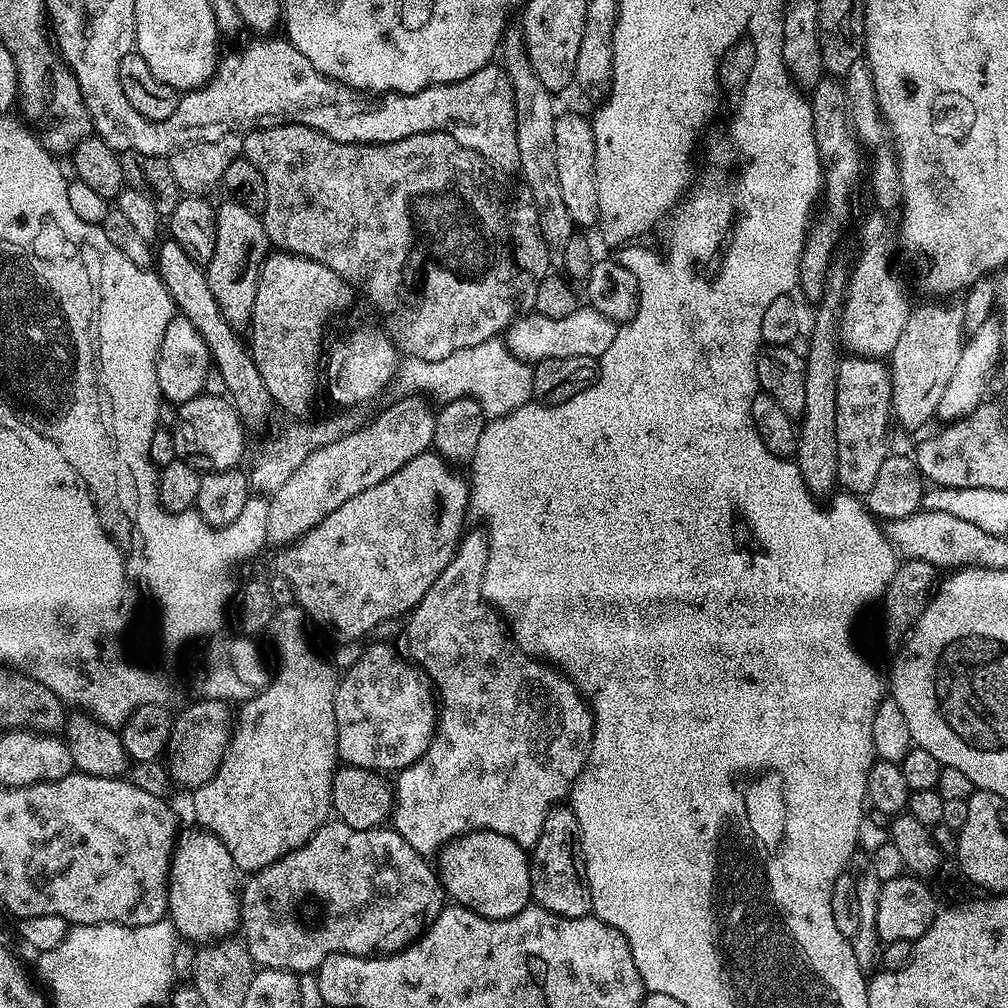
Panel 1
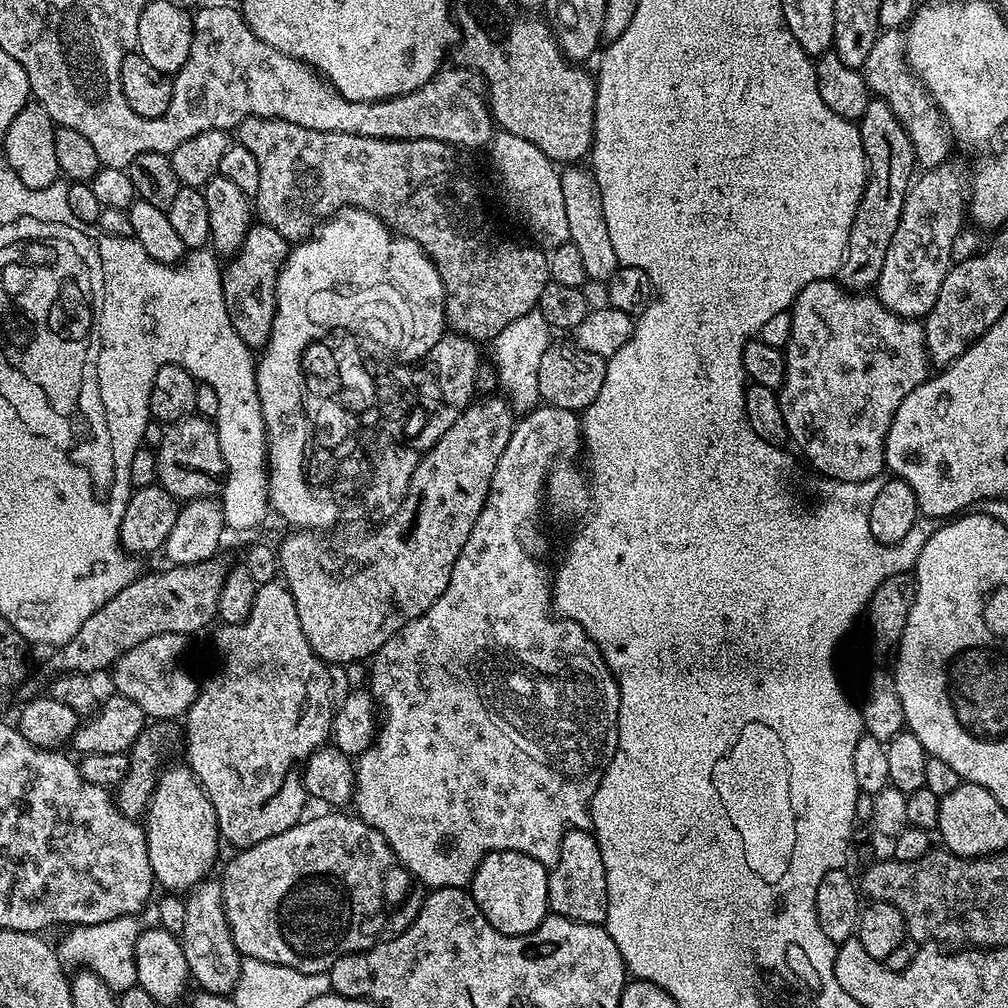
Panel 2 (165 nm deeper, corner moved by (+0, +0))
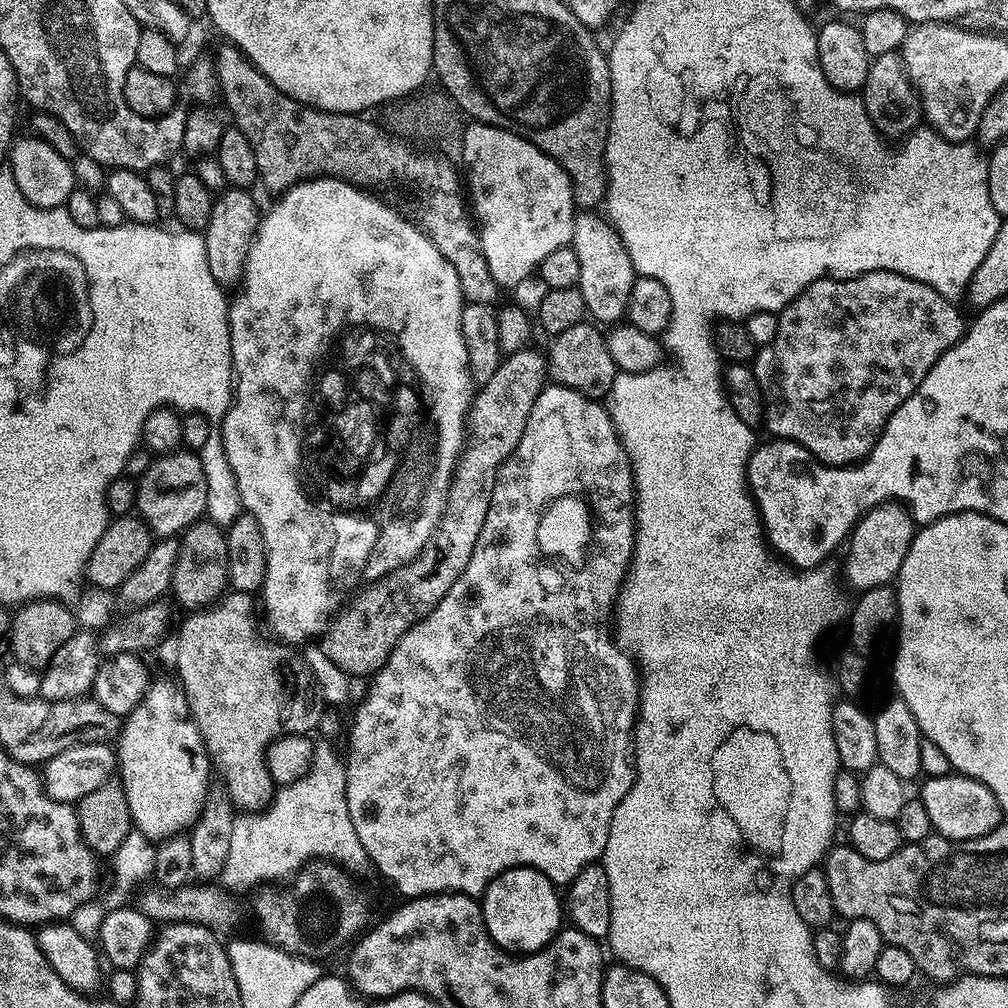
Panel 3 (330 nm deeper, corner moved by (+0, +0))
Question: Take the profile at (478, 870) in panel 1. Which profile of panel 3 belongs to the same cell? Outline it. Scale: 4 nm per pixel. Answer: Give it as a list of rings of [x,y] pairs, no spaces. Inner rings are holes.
[[[508,868],[502,874],[498,874],[486,886],[482,897],[484,928],[488,931],[488,937],[504,951],[513,954],[527,954],[544,948],[562,928],[562,900],[561,897],[560,900],[556,897],[556,892],[557,885],[548,880],[546,874],[533,868]]]

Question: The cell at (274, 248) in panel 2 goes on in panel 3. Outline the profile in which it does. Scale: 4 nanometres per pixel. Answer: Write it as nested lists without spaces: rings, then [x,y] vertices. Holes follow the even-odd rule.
[[[225,187],[213,199],[210,222],[202,233],[206,242],[206,262],[210,262],[210,274],[214,274],[220,287],[225,290],[231,289],[231,284],[239,285],[243,281],[252,239],[256,237],[255,229],[260,227],[262,208],[256,205],[252,194],[247,188]]]

